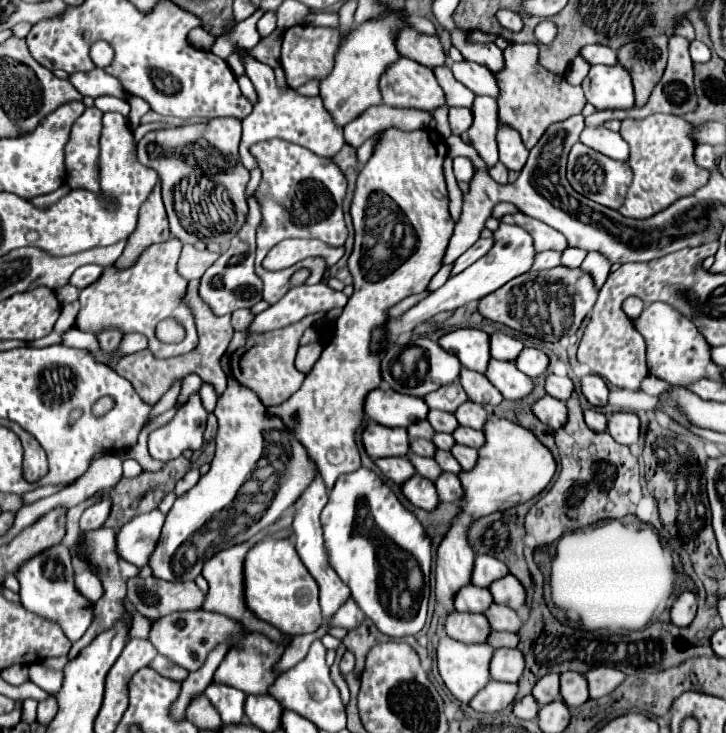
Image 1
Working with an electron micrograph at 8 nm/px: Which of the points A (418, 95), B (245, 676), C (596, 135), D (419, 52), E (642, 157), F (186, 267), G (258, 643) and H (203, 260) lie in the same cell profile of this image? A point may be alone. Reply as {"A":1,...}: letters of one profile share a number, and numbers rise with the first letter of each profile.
{"A":1,"B":2,"C":3,"D":4,"E":5,"F":6,"G":2,"H":6}

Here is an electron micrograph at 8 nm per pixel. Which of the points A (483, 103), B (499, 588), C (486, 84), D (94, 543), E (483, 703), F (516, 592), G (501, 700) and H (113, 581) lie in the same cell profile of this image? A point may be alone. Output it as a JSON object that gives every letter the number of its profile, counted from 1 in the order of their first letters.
{"A":1,"B":2,"C":3,"D":4,"E":5,"F":2,"G":5,"H":4}

